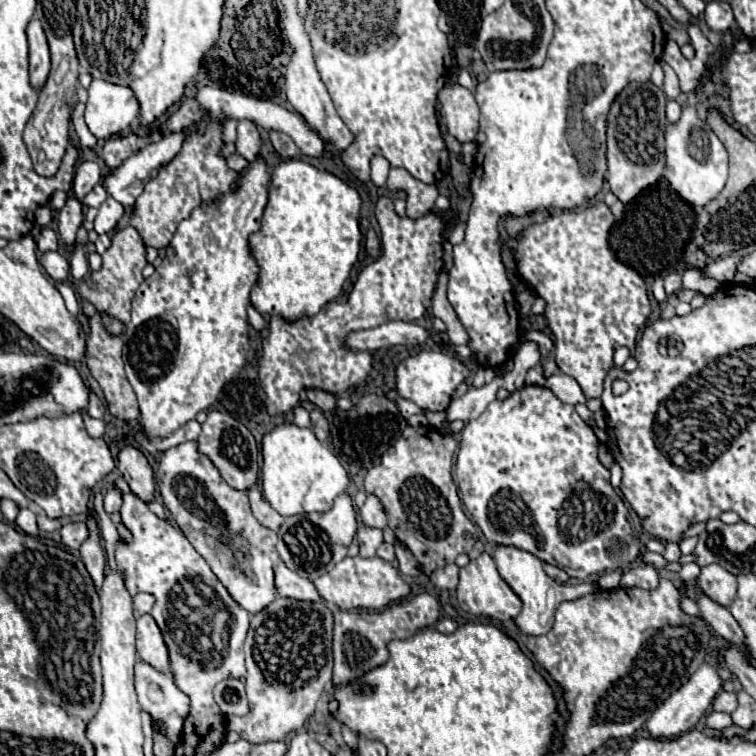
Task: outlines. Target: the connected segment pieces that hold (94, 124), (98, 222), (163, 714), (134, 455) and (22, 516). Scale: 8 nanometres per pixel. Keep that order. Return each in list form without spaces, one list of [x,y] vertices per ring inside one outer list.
[[[93,80],[85,108],[85,122],[99,140],[125,134],[139,118],[139,102],[133,90],[107,80]]]
[[[107,198],[101,208],[99,208],[99,214],[95,218],[95,232],[97,234],[105,234],[105,232],[111,232],[115,228],[115,224],[119,222],[119,218],[123,216],[123,206],[115,200],[115,198]]]
[[[141,660],[135,662],[135,692],[141,708],[151,716],[153,732],[165,734],[165,738],[169,738],[169,742],[177,746],[177,742],[181,740],[183,720],[189,712],[189,698],[173,684],[173,678],[169,674],[161,674],[159,670],[153,670],[153,666]]]
[[[123,446],[119,450],[119,470],[127,480],[131,492],[145,504],[155,500],[155,480],[147,458],[133,446]]]
[[[21,508],[19,510],[19,516],[17,516],[17,526],[23,530],[23,532],[27,532],[27,534],[31,534],[31,536],[37,536],[37,522],[35,522],[35,514],[29,510],[29,508]]]

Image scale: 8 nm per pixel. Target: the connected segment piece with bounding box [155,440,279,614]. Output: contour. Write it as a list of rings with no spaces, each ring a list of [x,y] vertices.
[[[197,440],[165,450],[159,458],[155,480],[163,502],[181,532],[207,560],[235,602],[251,614],[257,614],[271,604],[277,596],[273,582],[273,566],[279,562],[277,534],[257,522],[251,514],[247,494],[233,490],[221,478],[217,466],[197,450]]]

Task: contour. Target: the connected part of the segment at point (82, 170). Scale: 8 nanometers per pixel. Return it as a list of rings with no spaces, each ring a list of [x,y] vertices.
[[[81,162],[75,170],[73,178],[73,192],[81,200],[85,194],[93,190],[95,184],[101,180],[101,166],[97,162]]]

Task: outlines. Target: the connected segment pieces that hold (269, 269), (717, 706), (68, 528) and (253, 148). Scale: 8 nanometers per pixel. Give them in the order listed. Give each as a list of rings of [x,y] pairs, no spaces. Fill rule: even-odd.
[[[285,160],[273,172],[267,190],[267,206],[263,210],[261,228],[249,236],[249,246],[255,262],[259,264],[257,288],[251,290],[251,304],[257,312],[269,316],[281,316],[283,320],[299,320],[315,316],[319,308],[336,300],[343,290],[345,280],[359,256],[359,194],[341,182],[337,176],[317,170],[303,160]]]
[[[733,680],[733,684],[735,684],[735,692],[721,690],[717,694],[717,698],[713,700],[713,710],[715,712],[727,712],[727,714],[731,714],[737,708],[737,690],[741,690],[741,684],[739,684],[739,680]]]
[[[69,522],[61,528],[61,540],[71,550],[77,550],[87,536],[89,536],[89,532],[83,522]]]
[[[241,120],[237,126],[237,152],[247,158],[247,160],[255,160],[259,156],[259,148],[261,148],[261,136],[257,126],[251,120]]]

